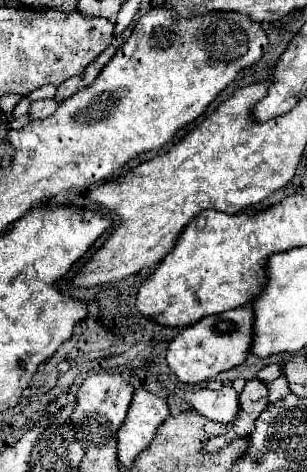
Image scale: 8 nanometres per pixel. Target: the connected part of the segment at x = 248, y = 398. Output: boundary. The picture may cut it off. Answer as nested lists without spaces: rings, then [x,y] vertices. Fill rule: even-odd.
[[[252,378],[246,382],[242,394],[240,394],[240,406],[242,406],[242,412],[240,416],[234,420],[234,426],[232,430],[226,434],[226,436],[220,436],[220,438],[214,438],[206,444],[206,450],[208,452],[214,452],[214,450],[220,450],[224,448],[232,438],[236,436],[246,436],[252,432],[254,428],[254,422],[258,418],[258,414],[268,406],[268,384],[258,380],[258,378]]]

